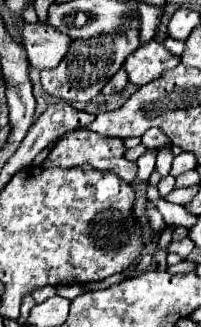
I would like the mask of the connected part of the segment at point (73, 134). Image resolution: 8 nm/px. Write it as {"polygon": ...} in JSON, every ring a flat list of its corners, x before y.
{"polygon":[[84,128,82,130,70,130,70,132,66,132,54,144,54,148,50,150,50,156,46,158,46,162,42,166,46,166,46,168,52,168,52,166,74,168,74,166,82,166,82,164,88,164,88,166,104,170,104,172,112,172,120,180,124,180,128,184,134,180,136,168,138,168,136,162,130,162,126,158,126,146,124,146,122,138,110,138,110,136,98,134,98,132,92,132,92,130,84,130]]}

